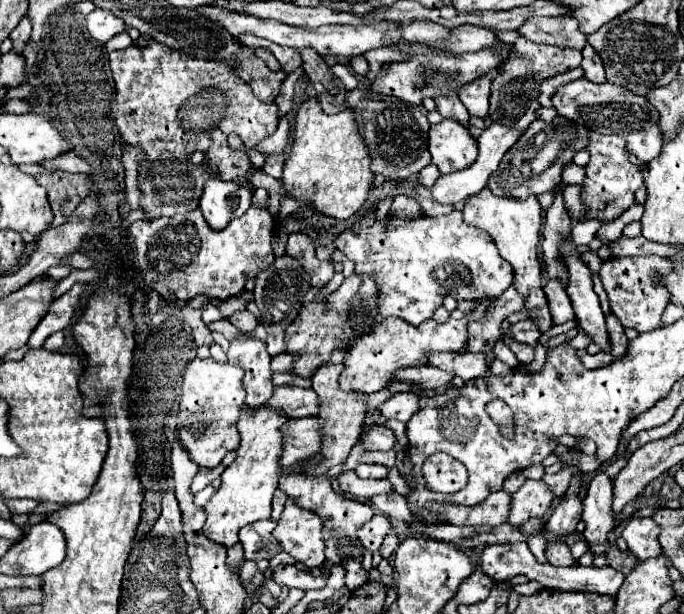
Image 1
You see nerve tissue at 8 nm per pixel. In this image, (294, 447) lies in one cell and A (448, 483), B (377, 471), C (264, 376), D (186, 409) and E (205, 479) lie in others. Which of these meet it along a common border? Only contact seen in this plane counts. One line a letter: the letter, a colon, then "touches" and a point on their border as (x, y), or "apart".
A: apart
B: apart
C: apart
D: apart
E: apart

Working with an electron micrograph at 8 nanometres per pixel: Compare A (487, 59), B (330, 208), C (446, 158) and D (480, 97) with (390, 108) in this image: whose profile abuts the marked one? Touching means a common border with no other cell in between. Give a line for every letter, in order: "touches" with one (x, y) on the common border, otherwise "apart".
A: touches (405, 101)
B: touches (357, 124)
C: touches (427, 144)
D: apart

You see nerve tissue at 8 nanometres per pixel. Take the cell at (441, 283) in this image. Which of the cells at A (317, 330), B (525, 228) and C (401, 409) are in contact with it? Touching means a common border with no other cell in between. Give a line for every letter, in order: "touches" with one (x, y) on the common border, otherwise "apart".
A: touches (378, 289)
B: touches (493, 242)
C: apart

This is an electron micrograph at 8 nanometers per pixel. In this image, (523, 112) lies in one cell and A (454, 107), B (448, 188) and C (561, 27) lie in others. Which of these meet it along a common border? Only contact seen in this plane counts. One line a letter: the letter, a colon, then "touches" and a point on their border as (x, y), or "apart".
A: apart
B: touches (507, 124)
C: touches (550, 44)

